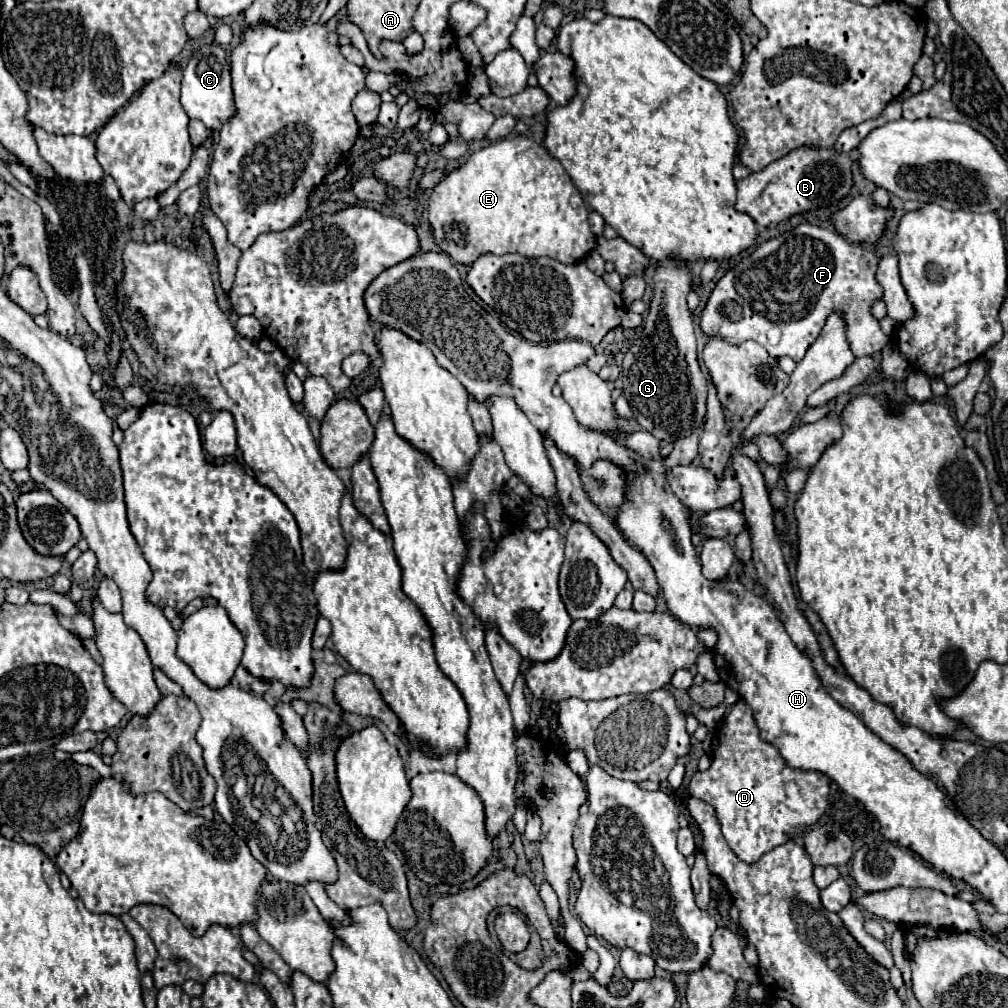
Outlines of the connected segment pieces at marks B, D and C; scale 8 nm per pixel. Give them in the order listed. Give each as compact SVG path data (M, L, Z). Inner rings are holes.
M794 149L792 153L788 153L786 157L770 163L764 171L758 173L750 173L746 179L736 181L736 211L752 215L754 223L762 225L762 227L776 227L780 221L786 221L790 215L808 211L808 209L816 209L816 207L826 207L826 205L834 205L838 203L842 197L846 197L852 189L852 161L848 157L848 153L836 153L834 149Z
M740 699L730 713L724 717L720 729L716 731L718 749L712 755L712 765L708 771L698 771L690 779L690 795L710 803L716 809L716 815L722 825L722 835L728 841L730 849L746 863L758 861L770 849L802 835L810 825L814 825L826 811L828 795L830 795L830 781L826 775L818 771L798 771L790 769L780 753L760 739L758 727L754 723L750 707Z
M216 43L202 45L188 61L182 77L182 107L190 119L200 119L212 131L220 131L220 127L228 123L232 115L236 115L232 81L230 81L230 65L220 45Z

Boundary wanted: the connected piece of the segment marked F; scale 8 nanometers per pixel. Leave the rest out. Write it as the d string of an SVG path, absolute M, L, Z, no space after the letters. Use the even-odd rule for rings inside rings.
M802 223L796 229L760 243L746 259L742 259L716 283L700 315L700 327L710 337L724 337L730 343L752 339L766 347L772 357L788 355L794 361L800 361L804 351L816 341L816 335L820 335L828 315L832 311L844 311L844 319L848 319L848 345L852 347L854 357L880 353L888 343L888 337L880 329L878 319L872 319L870 311L872 303L882 299L882 287L876 283L876 267L878 257L874 251L846 241L832 229Z

